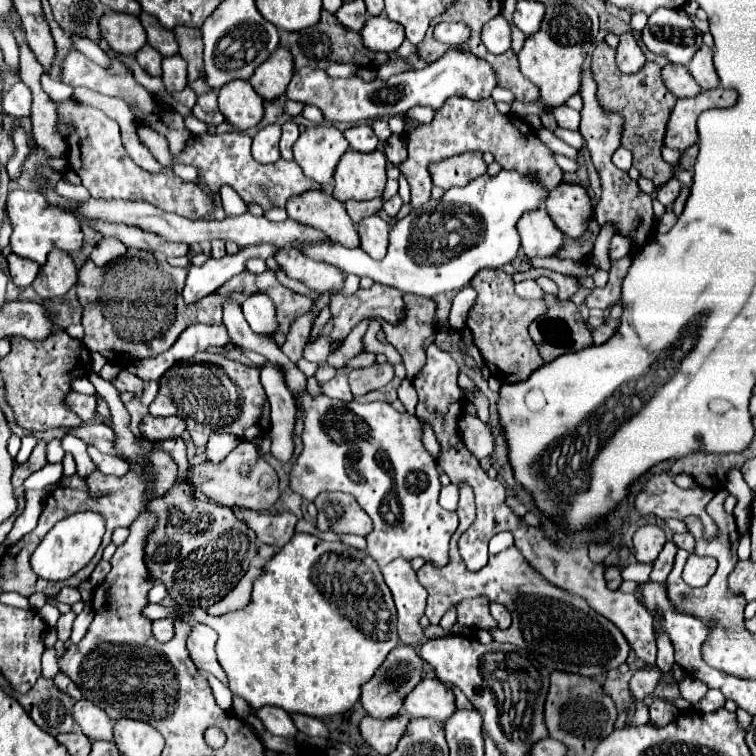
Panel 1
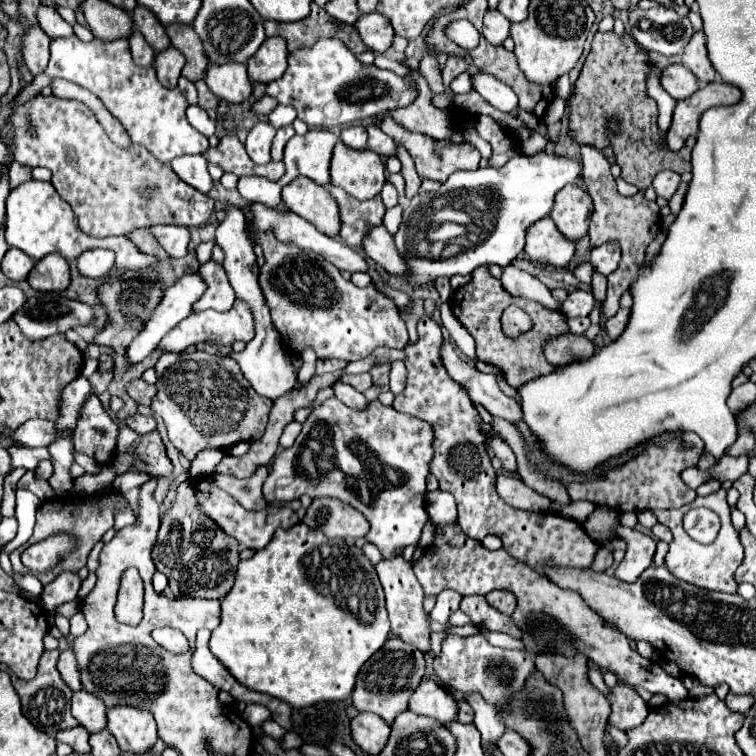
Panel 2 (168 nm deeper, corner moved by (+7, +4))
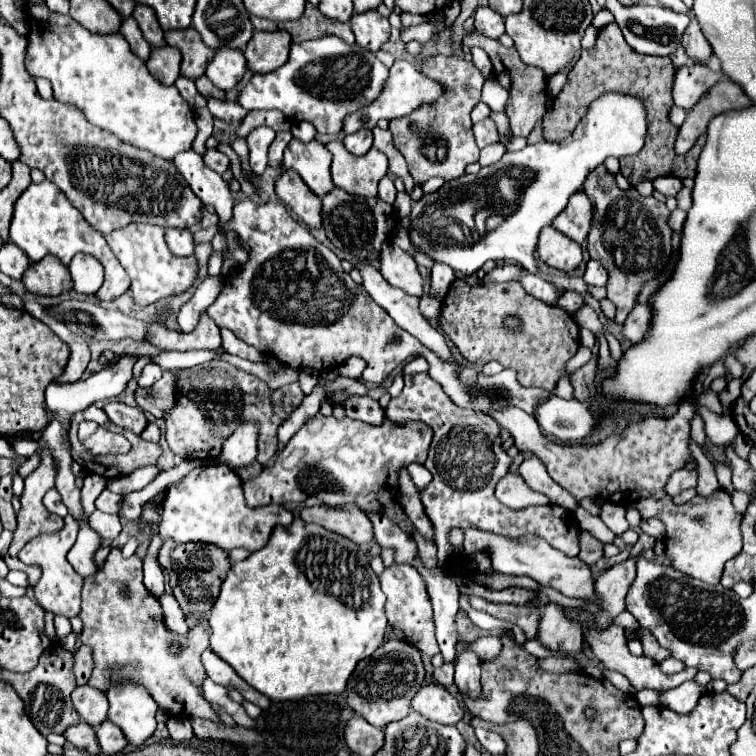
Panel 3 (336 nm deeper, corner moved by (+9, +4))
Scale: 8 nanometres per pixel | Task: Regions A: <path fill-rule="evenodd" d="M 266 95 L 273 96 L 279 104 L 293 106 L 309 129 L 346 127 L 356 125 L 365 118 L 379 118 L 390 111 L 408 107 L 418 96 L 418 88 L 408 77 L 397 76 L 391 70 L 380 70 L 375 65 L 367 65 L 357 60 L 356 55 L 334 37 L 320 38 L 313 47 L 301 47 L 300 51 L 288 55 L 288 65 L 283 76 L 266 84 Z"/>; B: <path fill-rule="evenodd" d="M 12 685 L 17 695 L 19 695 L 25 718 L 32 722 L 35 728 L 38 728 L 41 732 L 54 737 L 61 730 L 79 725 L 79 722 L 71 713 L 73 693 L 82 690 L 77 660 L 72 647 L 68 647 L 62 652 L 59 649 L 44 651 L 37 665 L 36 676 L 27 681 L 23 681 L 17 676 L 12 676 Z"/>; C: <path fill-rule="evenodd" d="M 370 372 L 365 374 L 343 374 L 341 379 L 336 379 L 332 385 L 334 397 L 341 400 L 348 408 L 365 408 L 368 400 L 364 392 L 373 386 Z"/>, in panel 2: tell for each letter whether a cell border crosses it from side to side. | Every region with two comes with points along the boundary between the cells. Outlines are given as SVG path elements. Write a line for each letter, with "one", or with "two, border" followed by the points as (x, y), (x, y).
A: one
B: two, border (60, 652), (55, 667), (64, 683), (73, 692)
C: two, border (339, 379), (344, 380), (363, 393)

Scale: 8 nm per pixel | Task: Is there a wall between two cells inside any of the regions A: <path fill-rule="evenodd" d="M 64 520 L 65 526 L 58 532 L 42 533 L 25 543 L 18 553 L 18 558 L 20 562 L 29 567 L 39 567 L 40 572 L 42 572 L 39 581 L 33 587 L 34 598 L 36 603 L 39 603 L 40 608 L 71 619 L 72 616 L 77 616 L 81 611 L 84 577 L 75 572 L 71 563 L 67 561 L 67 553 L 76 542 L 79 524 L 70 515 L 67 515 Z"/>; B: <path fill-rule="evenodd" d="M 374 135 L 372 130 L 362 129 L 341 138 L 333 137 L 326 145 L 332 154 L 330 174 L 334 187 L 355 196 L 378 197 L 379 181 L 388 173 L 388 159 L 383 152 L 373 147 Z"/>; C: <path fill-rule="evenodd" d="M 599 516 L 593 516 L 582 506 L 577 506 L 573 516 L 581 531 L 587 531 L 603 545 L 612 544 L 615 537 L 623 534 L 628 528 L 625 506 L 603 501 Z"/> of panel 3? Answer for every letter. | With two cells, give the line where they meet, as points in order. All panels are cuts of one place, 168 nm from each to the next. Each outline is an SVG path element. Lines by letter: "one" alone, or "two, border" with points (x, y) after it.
A: one
B: two, border (341, 138), (342, 144), (356, 155), (362, 155), (372, 147)
C: two, border (599, 515), (599, 518), (617, 536)

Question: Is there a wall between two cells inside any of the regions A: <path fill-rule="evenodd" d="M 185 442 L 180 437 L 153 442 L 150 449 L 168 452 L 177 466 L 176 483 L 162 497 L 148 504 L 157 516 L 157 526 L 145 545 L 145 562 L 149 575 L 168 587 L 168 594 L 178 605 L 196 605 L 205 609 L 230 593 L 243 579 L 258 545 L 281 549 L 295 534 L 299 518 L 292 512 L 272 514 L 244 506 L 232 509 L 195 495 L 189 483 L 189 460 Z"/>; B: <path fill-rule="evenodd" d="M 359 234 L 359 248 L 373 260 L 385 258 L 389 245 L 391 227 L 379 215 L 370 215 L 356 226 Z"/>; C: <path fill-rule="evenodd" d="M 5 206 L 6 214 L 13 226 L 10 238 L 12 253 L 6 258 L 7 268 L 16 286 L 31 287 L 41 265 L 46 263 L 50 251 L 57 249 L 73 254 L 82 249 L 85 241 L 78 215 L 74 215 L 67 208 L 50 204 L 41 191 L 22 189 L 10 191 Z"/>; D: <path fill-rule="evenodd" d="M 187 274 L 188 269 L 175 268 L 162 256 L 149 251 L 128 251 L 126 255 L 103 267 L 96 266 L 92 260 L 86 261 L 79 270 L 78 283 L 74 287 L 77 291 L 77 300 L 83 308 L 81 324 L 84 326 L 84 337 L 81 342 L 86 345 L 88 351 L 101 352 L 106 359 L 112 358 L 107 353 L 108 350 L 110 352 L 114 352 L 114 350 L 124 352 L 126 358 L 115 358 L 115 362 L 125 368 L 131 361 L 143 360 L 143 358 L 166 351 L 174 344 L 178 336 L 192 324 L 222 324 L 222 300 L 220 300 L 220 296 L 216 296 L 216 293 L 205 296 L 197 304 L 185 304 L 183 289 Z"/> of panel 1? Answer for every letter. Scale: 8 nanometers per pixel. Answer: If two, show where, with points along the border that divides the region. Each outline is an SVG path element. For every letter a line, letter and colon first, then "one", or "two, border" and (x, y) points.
A: two, border (231, 509), (233, 514), (255, 534), (258, 544)
B: one
C: two, border (12, 253), (32, 259), (40, 265)
D: one

